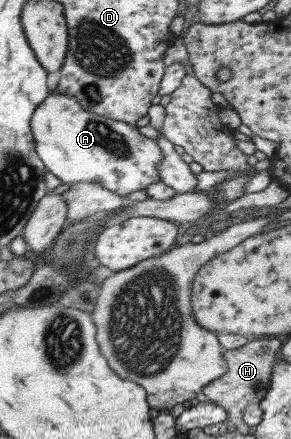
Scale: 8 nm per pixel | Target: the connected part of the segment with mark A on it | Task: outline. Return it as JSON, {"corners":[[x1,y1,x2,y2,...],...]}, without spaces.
{"corners":[[49,92,29,119,34,149,49,173,61,183,97,181,119,197,159,181,156,165,161,150,156,141,141,135,134,125,85,111,73,95]]}

